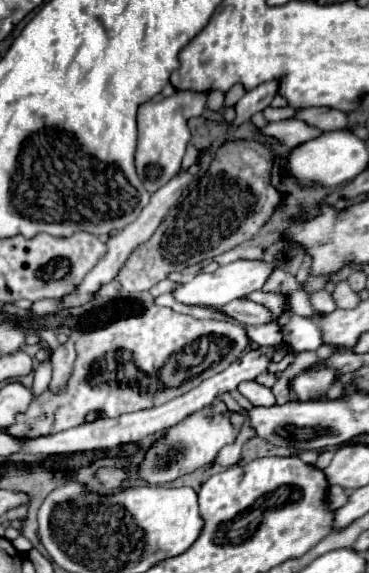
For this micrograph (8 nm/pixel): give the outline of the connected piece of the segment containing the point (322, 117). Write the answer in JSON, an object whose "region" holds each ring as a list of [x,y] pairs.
{"region":[[[303,108],[297,110],[293,118],[303,120],[319,130],[339,130],[347,126],[347,114],[333,108]]]}

